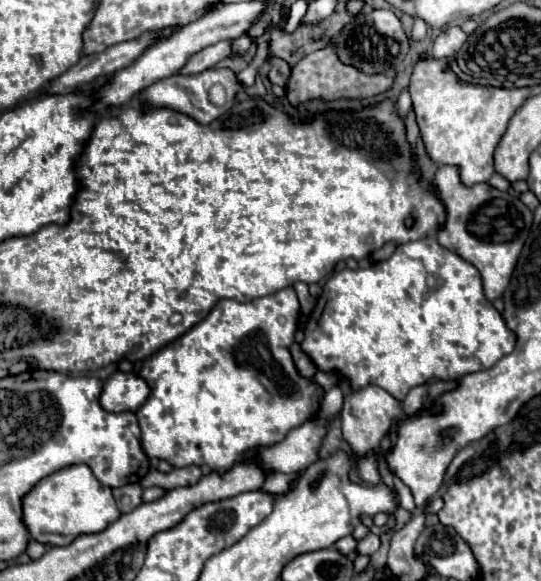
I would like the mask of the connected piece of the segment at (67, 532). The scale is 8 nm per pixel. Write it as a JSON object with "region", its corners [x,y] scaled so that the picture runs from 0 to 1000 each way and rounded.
{"region":[[[131,800],[76,824],[43,859],[43,897],[57,928],[79,938],[128,938],[150,917],[190,914],[224,890],[205,842],[187,835],[161,800]]]}

